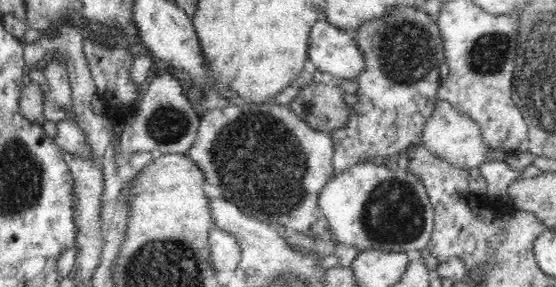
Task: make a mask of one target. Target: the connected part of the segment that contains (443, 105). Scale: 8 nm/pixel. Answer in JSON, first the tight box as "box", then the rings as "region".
{"box":[421,100,489,170],"region":[[[445,100],[436,101],[433,114],[423,130],[421,142],[428,149],[428,152],[446,160],[456,168],[468,170],[477,167],[484,161],[489,161],[489,147],[484,144],[478,123],[464,113],[456,111],[456,108]]]}

